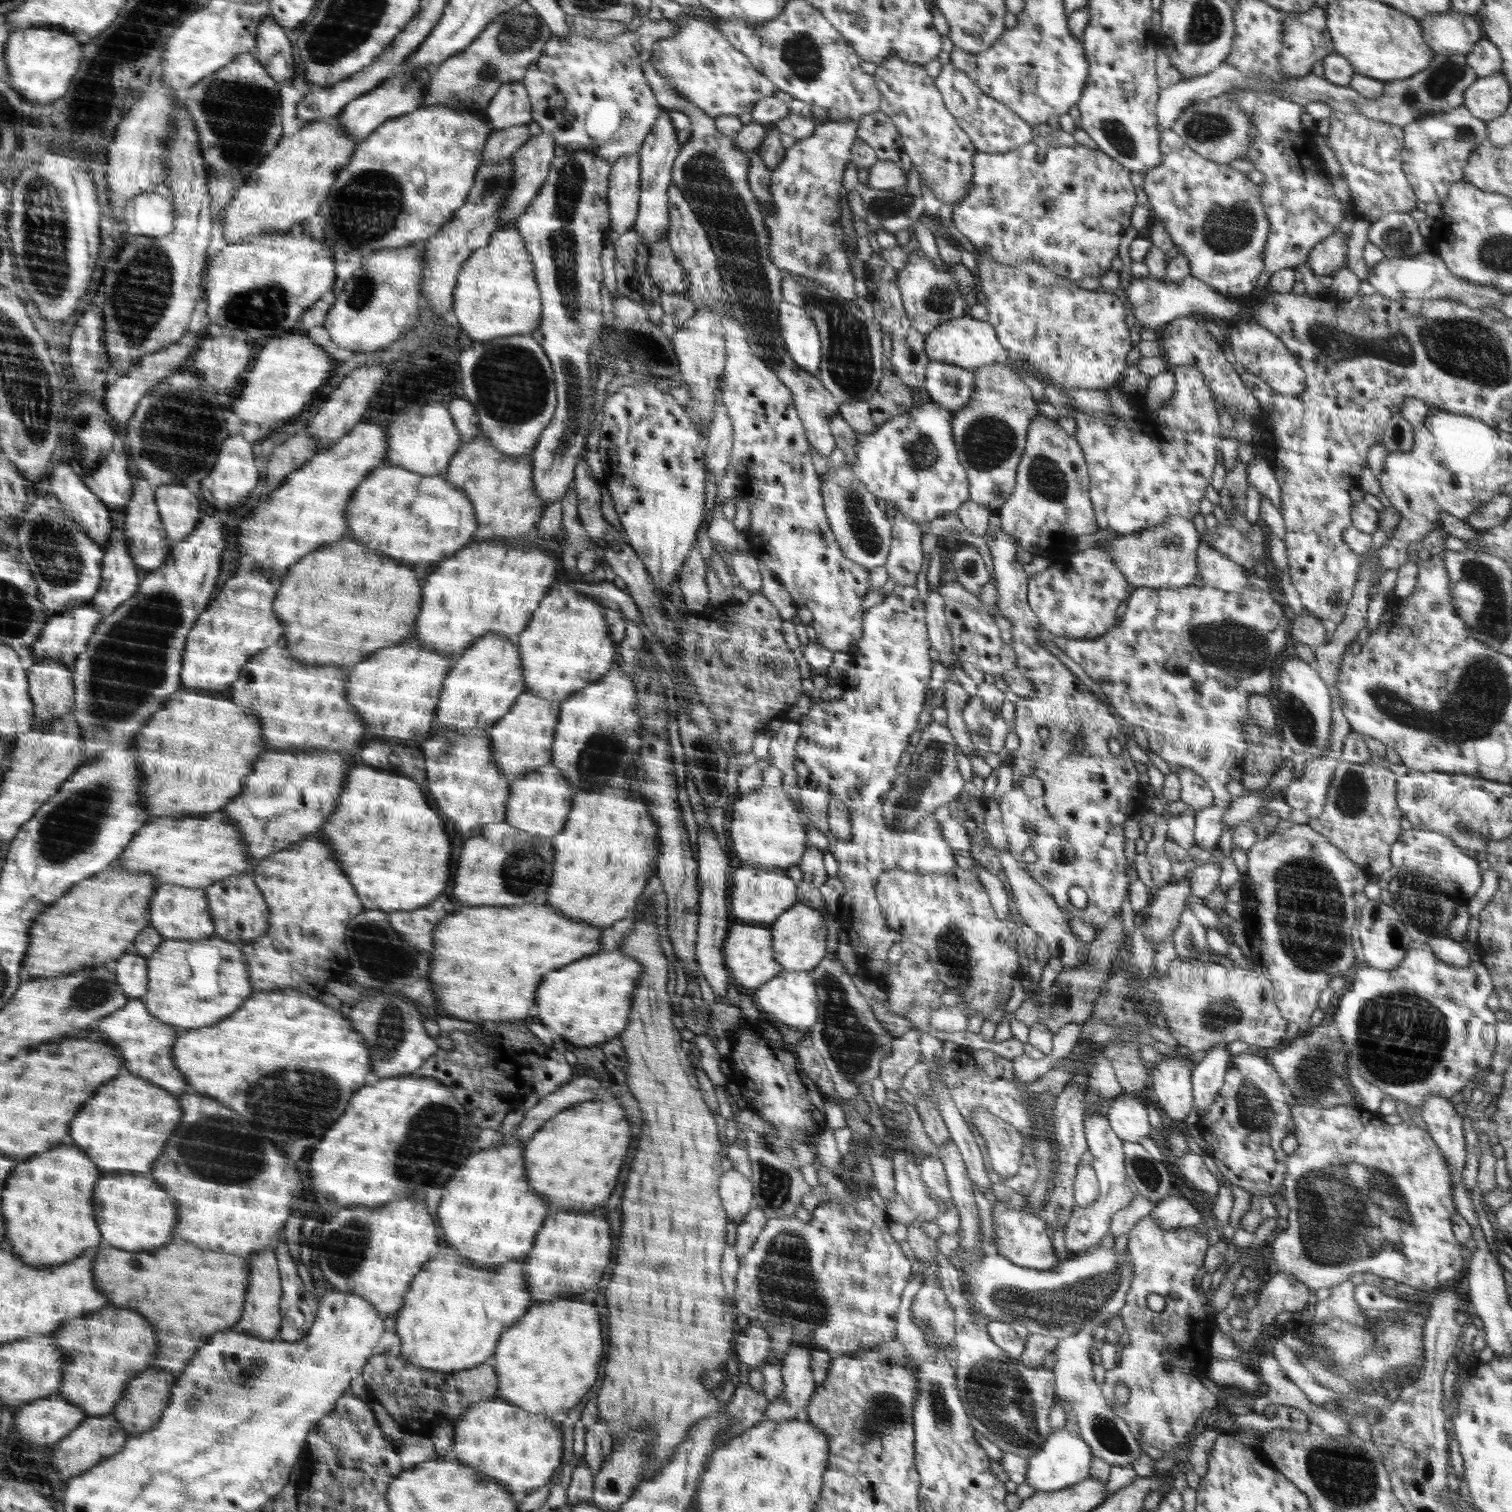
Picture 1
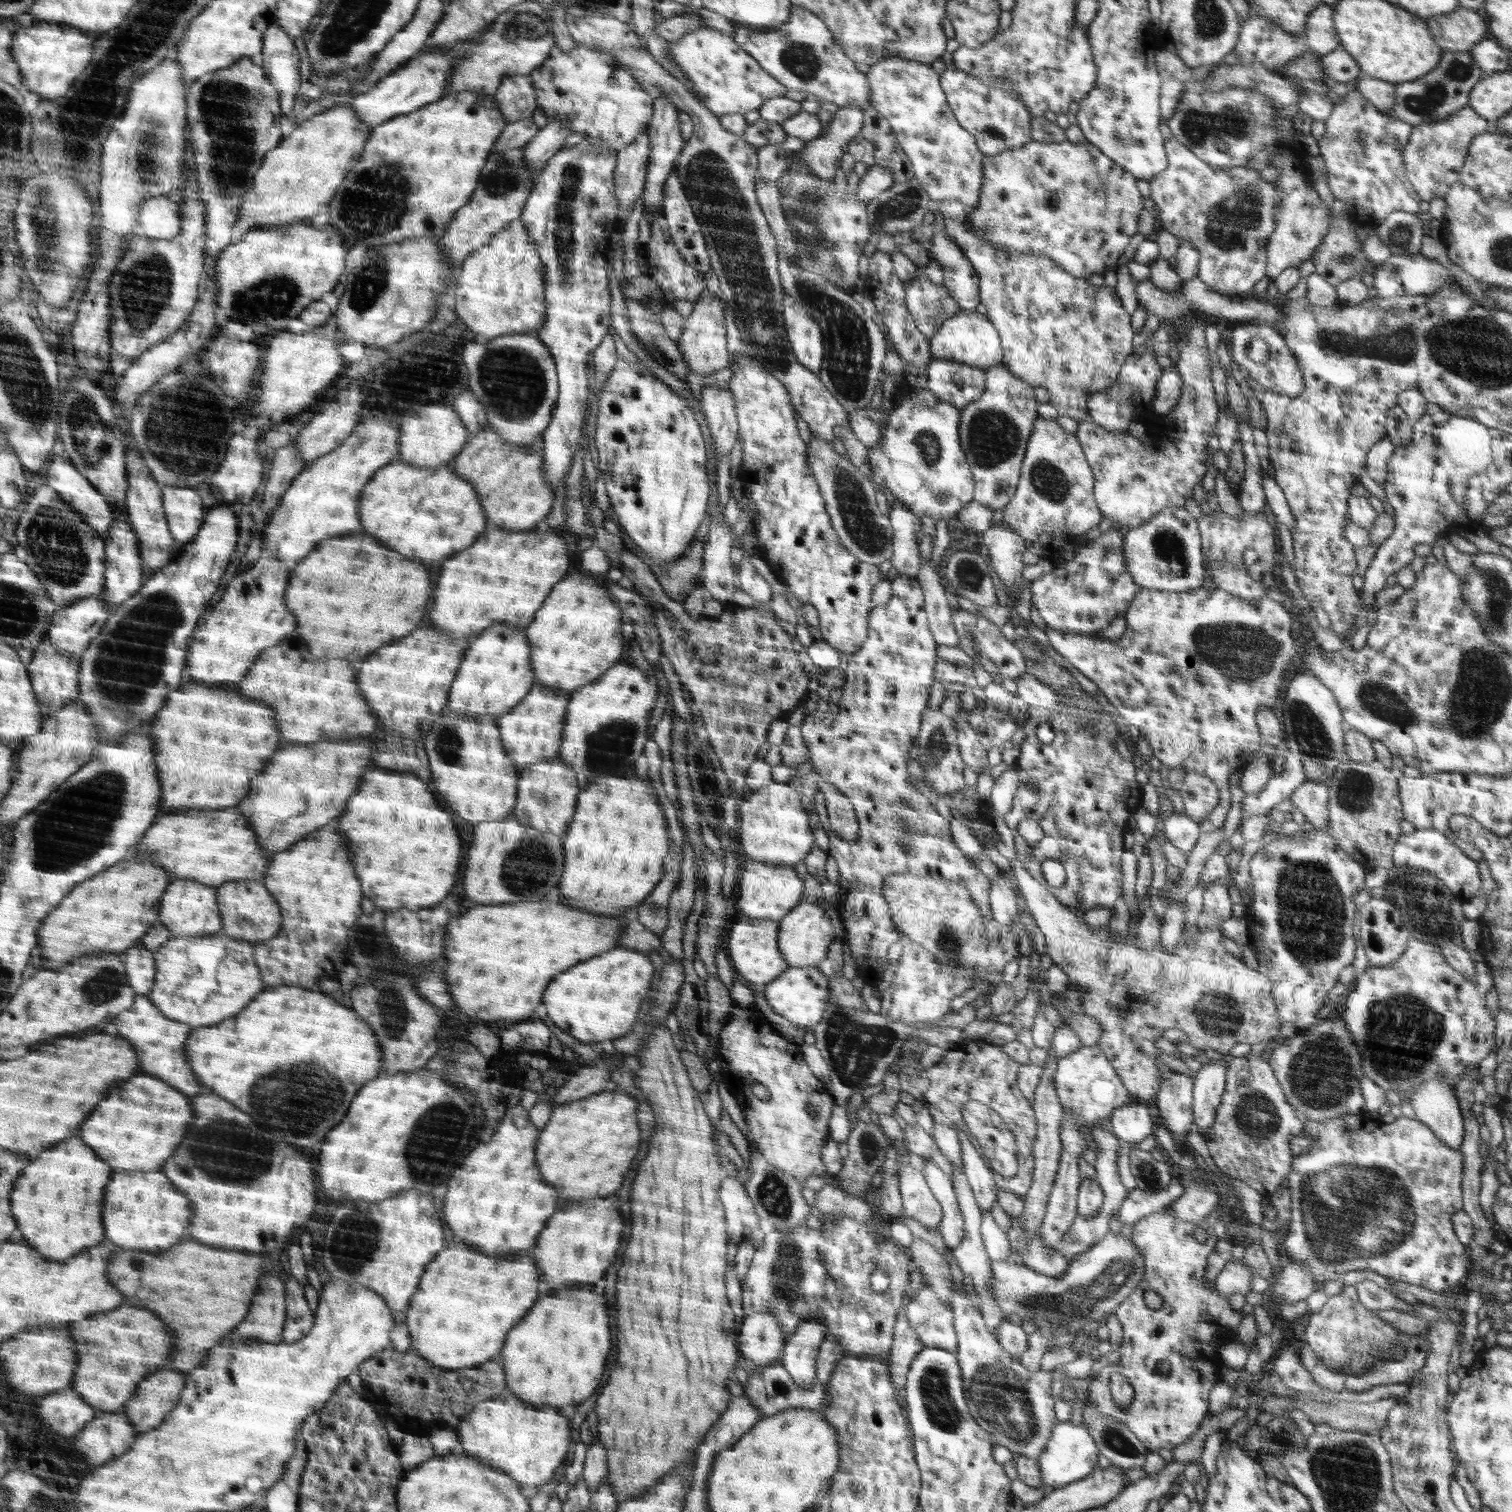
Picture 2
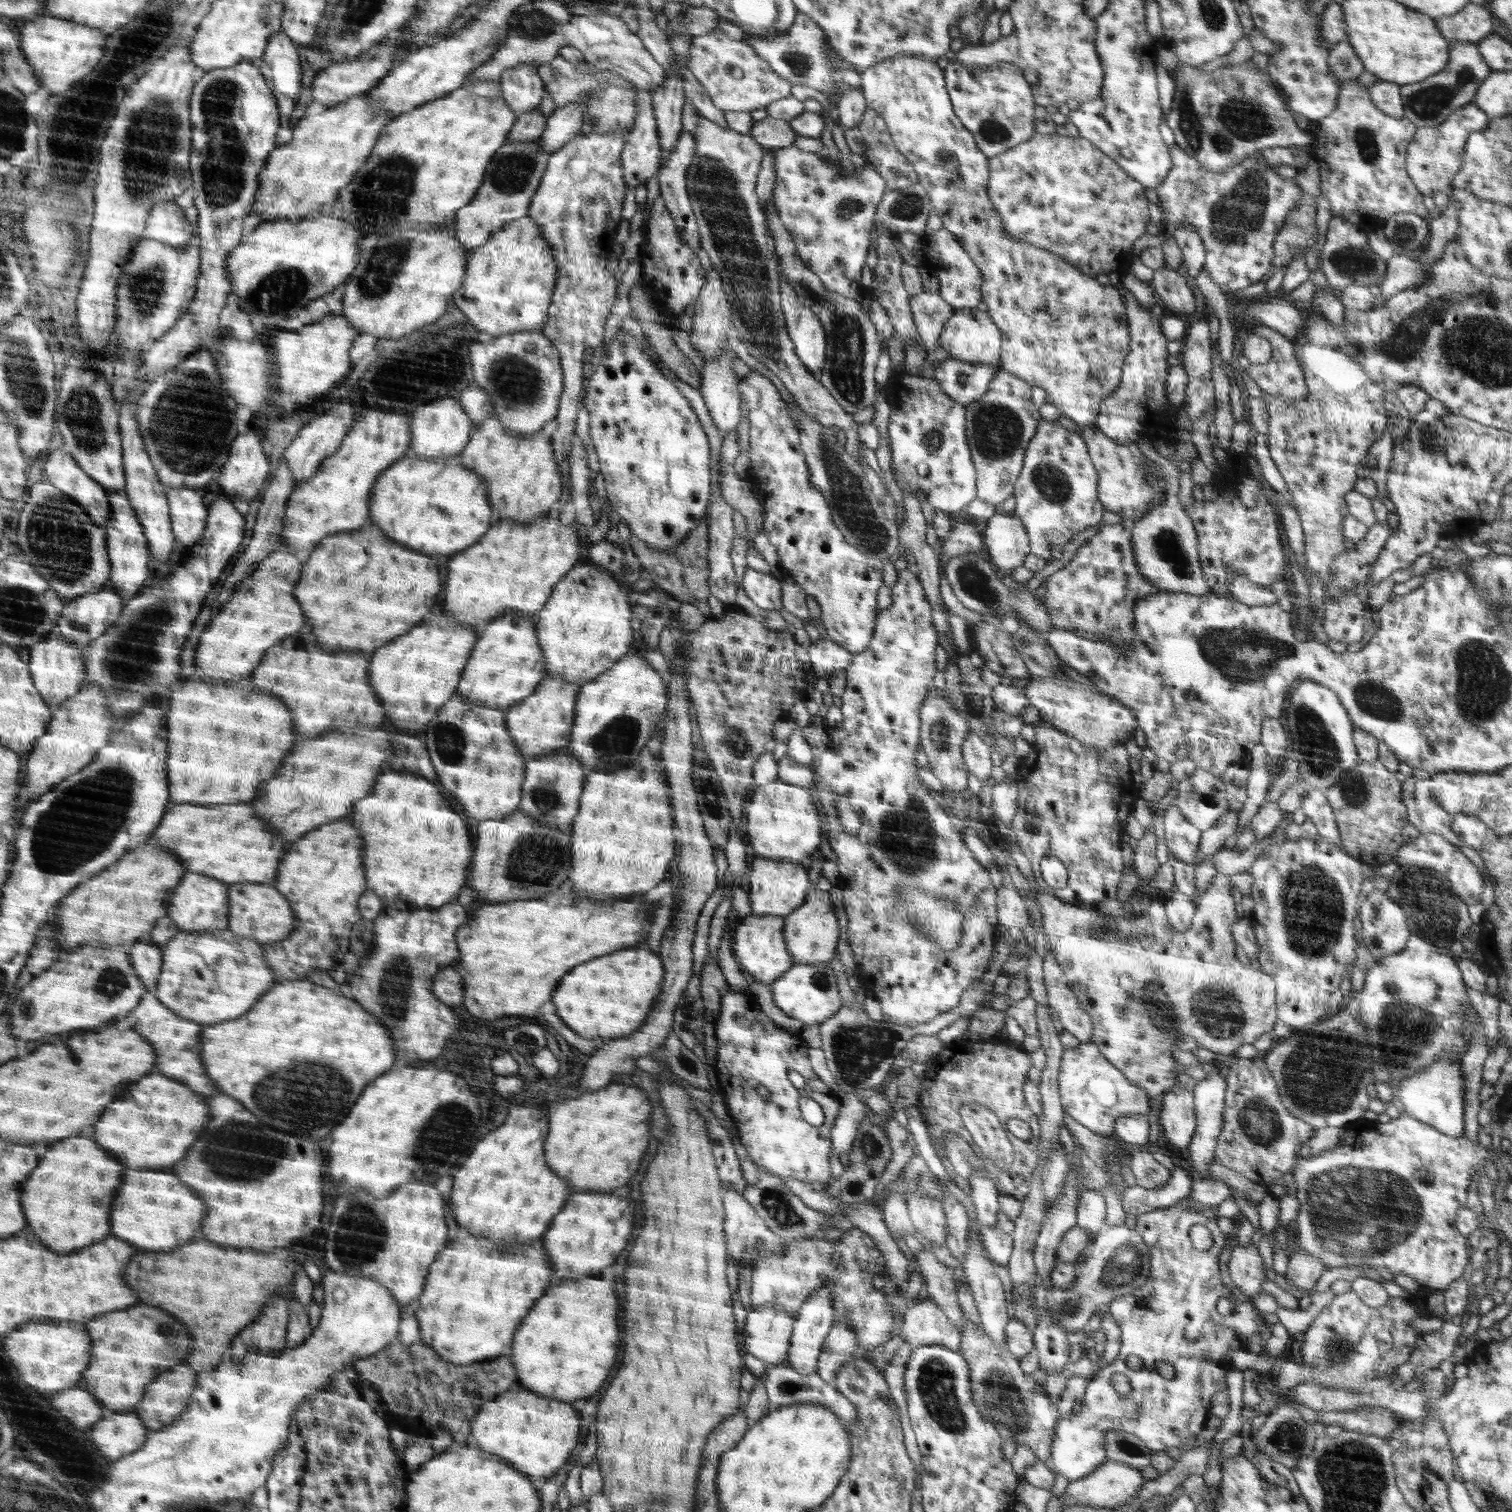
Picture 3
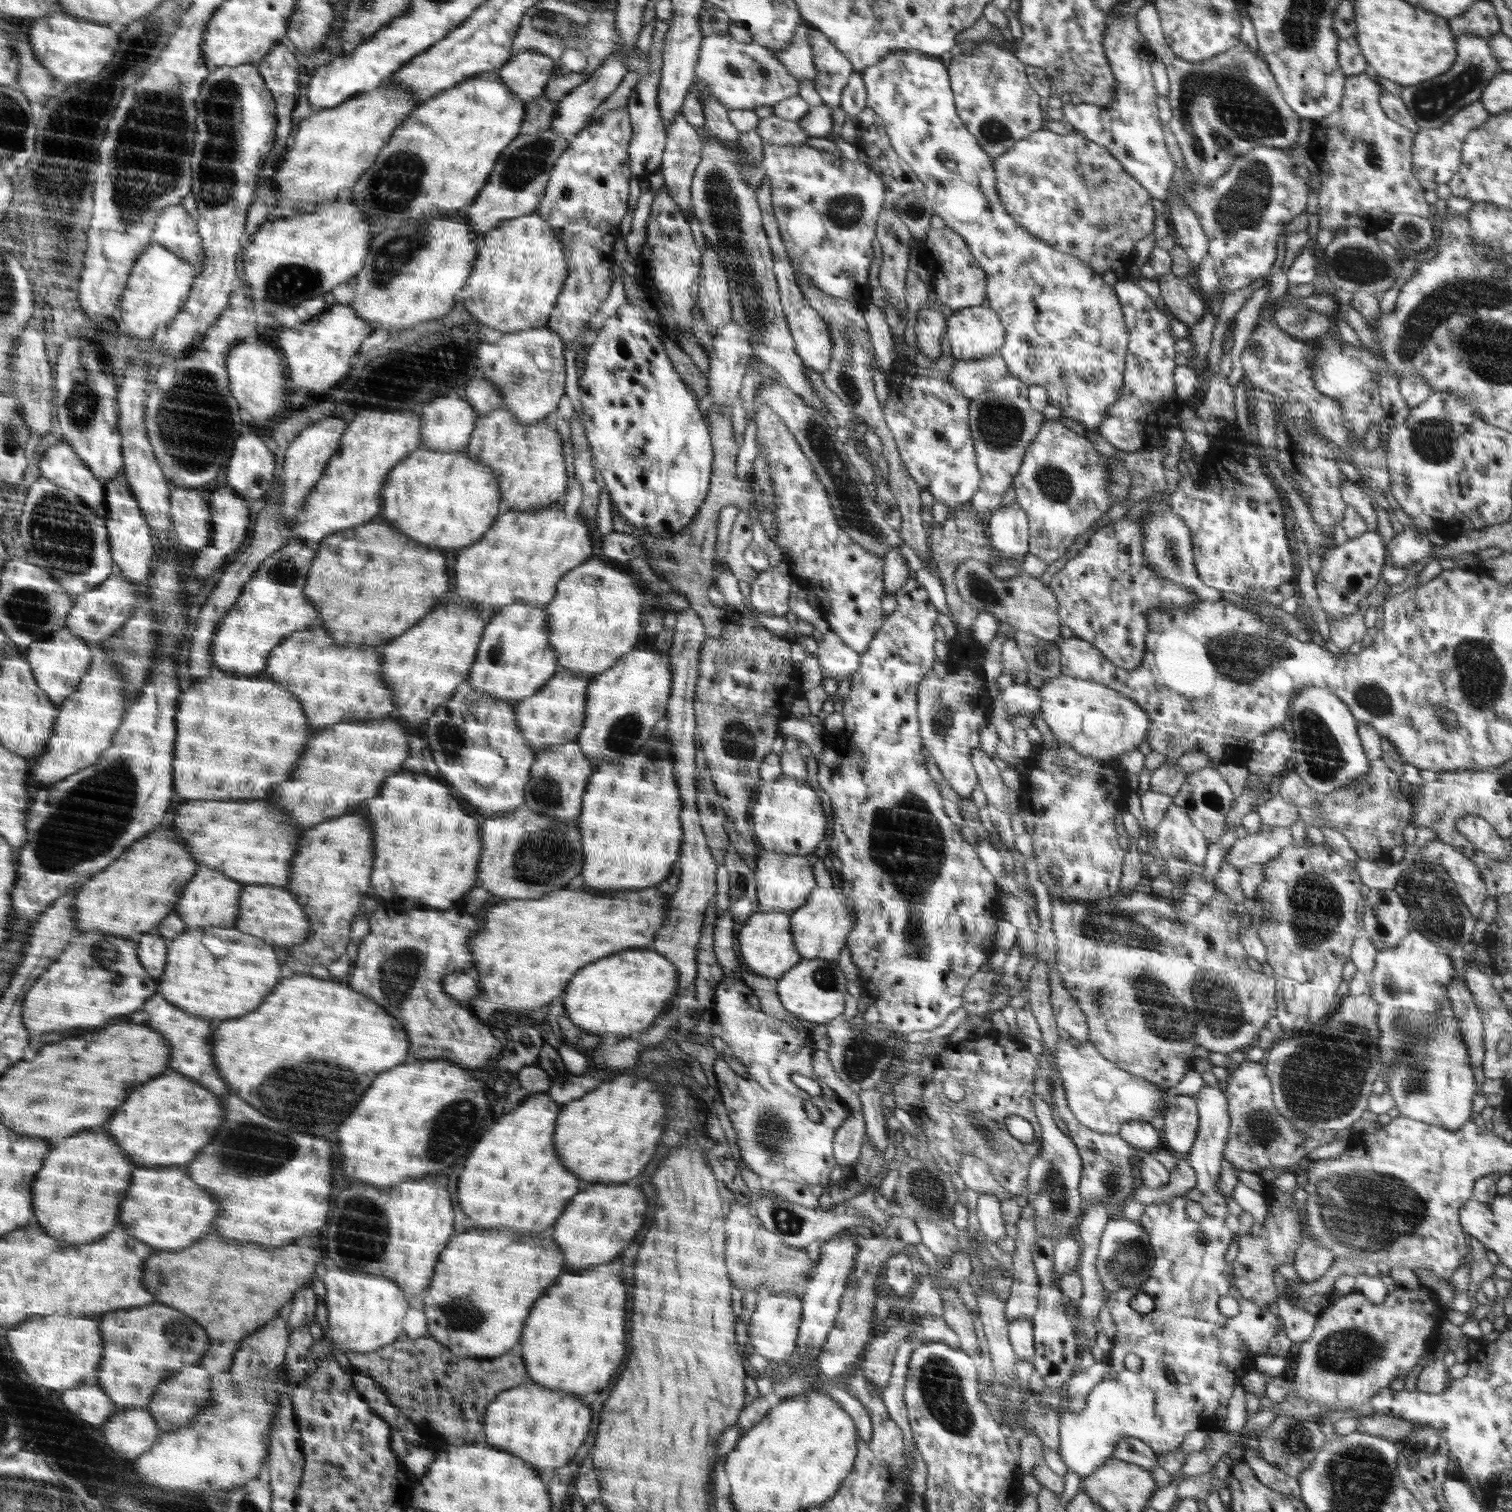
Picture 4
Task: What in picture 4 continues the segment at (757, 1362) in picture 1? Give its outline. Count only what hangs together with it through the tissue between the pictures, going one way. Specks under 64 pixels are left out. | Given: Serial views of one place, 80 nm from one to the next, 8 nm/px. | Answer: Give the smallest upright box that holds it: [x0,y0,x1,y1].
[747,1292,802,1367]

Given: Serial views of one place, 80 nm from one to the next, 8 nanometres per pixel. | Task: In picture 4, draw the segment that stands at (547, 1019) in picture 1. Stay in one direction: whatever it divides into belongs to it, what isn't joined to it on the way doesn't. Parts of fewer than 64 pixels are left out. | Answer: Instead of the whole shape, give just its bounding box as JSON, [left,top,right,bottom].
[561,950,678,1039]

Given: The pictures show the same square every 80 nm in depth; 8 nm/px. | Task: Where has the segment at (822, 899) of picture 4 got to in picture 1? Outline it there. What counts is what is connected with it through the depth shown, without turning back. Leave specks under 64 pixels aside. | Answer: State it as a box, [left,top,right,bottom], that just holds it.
[770,902,826,972]

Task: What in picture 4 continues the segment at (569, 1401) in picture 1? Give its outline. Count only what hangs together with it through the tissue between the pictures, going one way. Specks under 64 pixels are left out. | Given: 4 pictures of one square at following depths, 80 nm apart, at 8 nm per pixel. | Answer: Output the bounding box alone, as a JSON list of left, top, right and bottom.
[517,1264,626,1394]

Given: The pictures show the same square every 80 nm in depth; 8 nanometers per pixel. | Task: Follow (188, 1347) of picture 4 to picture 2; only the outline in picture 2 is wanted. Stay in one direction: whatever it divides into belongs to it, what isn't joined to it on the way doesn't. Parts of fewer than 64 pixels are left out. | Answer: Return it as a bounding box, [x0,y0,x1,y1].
[67,1306,173,1414]

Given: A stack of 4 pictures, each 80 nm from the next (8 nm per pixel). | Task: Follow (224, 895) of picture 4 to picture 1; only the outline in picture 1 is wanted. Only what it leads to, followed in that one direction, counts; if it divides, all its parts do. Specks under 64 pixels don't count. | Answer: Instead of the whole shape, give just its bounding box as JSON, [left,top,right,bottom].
[150,884,216,941]

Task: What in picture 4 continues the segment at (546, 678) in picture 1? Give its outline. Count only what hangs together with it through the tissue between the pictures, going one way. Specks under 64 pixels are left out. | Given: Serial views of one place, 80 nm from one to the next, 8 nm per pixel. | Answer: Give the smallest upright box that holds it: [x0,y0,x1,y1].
[545,555,642,676]

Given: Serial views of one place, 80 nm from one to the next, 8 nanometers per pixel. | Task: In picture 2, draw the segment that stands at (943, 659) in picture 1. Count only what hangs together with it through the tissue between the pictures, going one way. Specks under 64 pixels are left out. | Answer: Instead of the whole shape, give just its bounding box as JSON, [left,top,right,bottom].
[916,557,959,646]

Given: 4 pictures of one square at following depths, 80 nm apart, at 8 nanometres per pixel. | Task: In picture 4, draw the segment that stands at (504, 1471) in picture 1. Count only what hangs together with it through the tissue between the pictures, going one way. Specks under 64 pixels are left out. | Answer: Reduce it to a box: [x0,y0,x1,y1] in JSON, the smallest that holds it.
[482,1380,592,1472]

